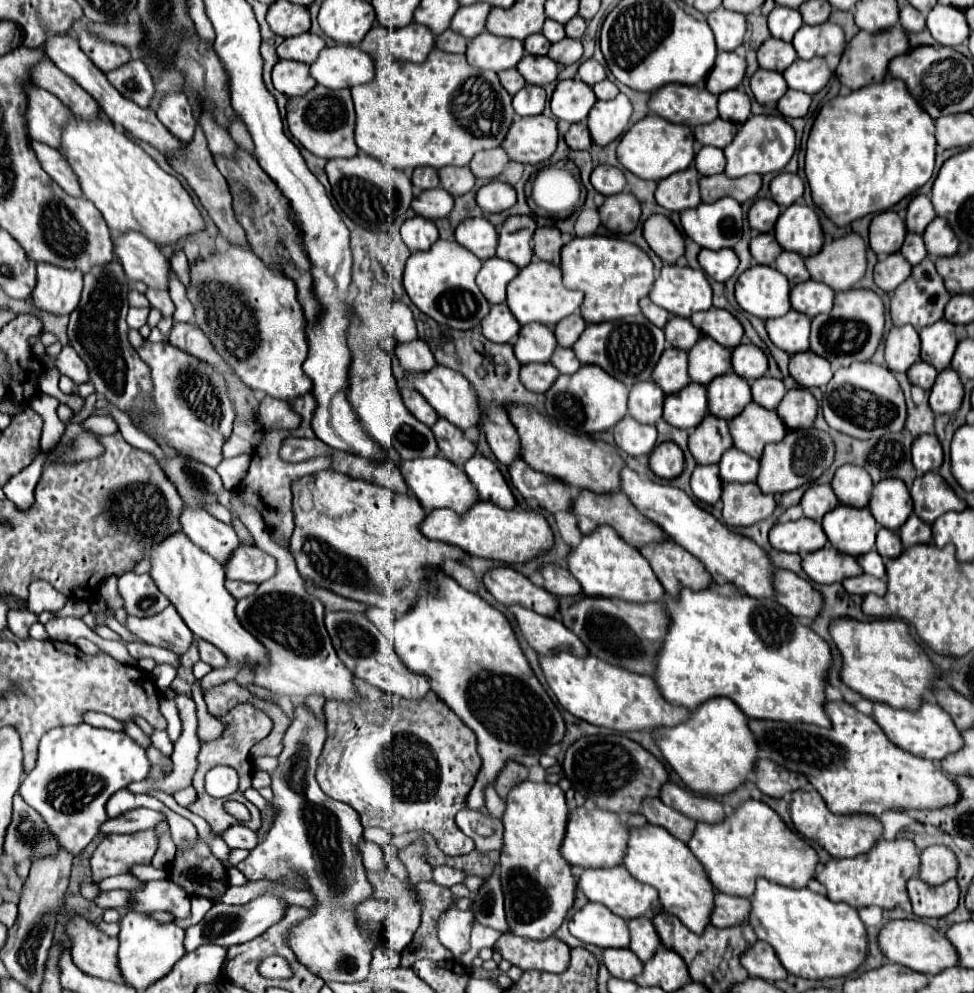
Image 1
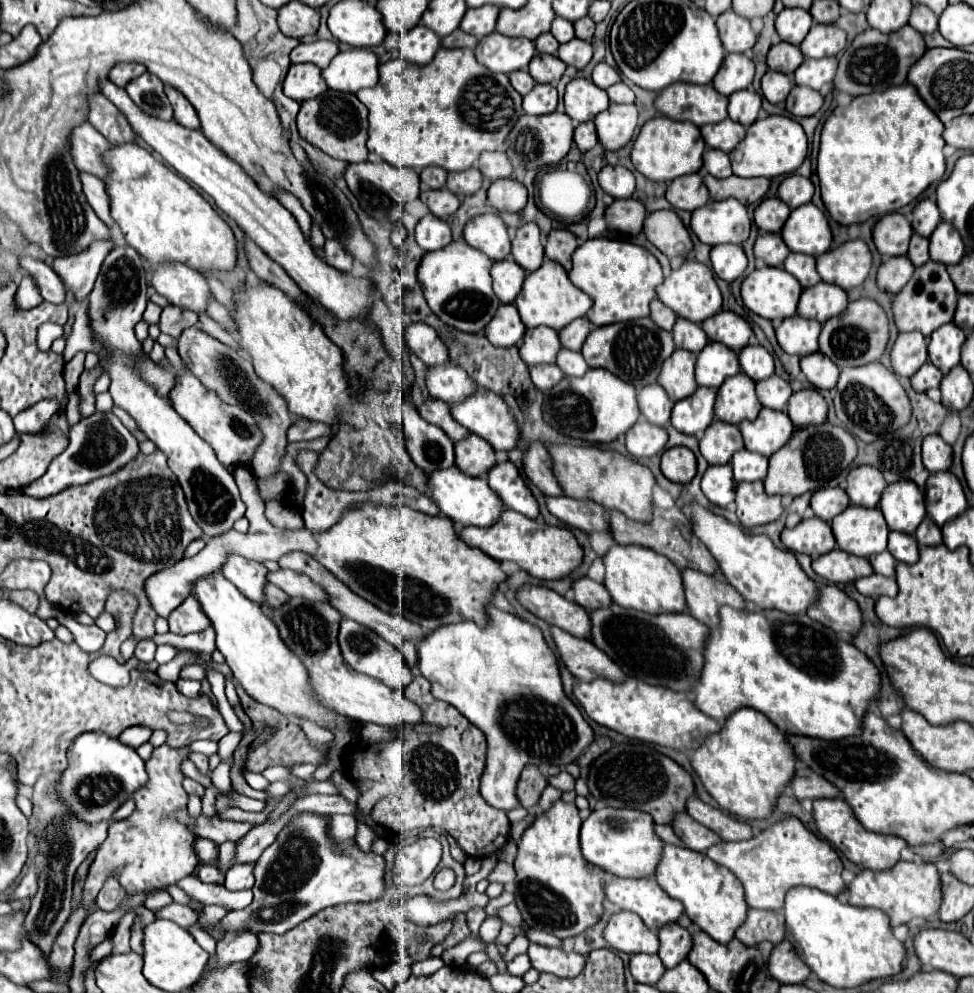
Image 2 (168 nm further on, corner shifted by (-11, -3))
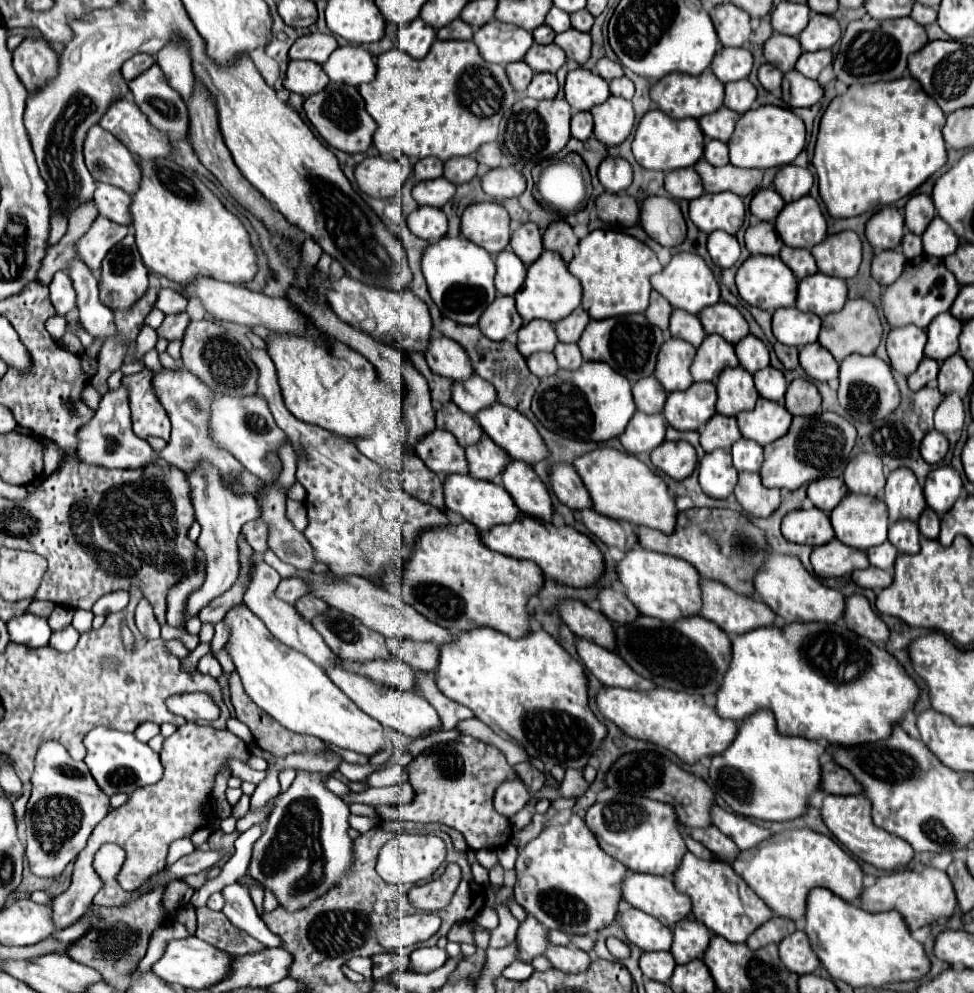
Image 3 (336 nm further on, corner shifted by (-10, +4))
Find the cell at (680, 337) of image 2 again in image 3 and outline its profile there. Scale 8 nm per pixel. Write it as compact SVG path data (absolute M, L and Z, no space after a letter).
M673 309L669 331L671 331L671 337L685 339L695 347L699 347L703 343L703 339L705 339L705 331L701 327L699 317L691 315L687 311L681 311L681 309Z

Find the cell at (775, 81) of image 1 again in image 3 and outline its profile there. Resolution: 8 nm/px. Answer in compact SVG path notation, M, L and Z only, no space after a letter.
M769 63L761 65L761 69L759 69L759 83L761 83L767 91L777 91L777 89L781 89L781 79L783 79L783 73L781 73L777 67L773 67L773 65L769 65Z

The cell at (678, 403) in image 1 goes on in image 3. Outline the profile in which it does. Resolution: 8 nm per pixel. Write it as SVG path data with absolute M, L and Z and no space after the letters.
M693 383L683 393L669 393L663 415L677 431L697 431L715 413L715 401L713 383Z

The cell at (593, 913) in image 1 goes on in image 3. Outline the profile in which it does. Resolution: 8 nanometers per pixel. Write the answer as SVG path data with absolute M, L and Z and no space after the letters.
M631 907L621 913L623 933L629 943L643 951L669 951L671 929L661 925L655 917Z

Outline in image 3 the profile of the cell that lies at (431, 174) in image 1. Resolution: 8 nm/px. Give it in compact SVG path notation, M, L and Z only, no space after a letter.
M427 157L427 159L419 159L413 167L413 175L419 181L425 179L437 179L443 175L443 161L439 161L437 157Z

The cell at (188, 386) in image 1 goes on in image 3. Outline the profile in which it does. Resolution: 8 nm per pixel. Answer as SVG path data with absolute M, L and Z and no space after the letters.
M213 393L209 415L209 437L225 451L229 451L249 473L267 481L273 477L271 469L265 463L269 451L275 451L285 443L285 433L275 425L267 401L261 395L251 397L229 397Z

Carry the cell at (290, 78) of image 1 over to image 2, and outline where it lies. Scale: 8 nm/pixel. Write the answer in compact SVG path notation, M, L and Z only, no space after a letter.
M292 64L286 80L282 82L282 90L288 98L296 102L304 102L320 96L328 90L324 78L320 76L320 68L314 64Z

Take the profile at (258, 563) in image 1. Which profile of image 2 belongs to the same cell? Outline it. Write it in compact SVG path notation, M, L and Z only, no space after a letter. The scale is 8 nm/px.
M278 570L278 572L270 572L268 580L290 596L304 596L308 600L328 602L328 596L324 596L324 592L320 592L320 588L316 588L316 584L312 584L312 580L308 580L308 576L300 572Z

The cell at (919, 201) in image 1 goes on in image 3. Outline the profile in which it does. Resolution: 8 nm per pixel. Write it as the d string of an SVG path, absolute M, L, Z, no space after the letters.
M917 193L905 205L905 225L911 233L921 235L935 217L935 205L929 195Z

